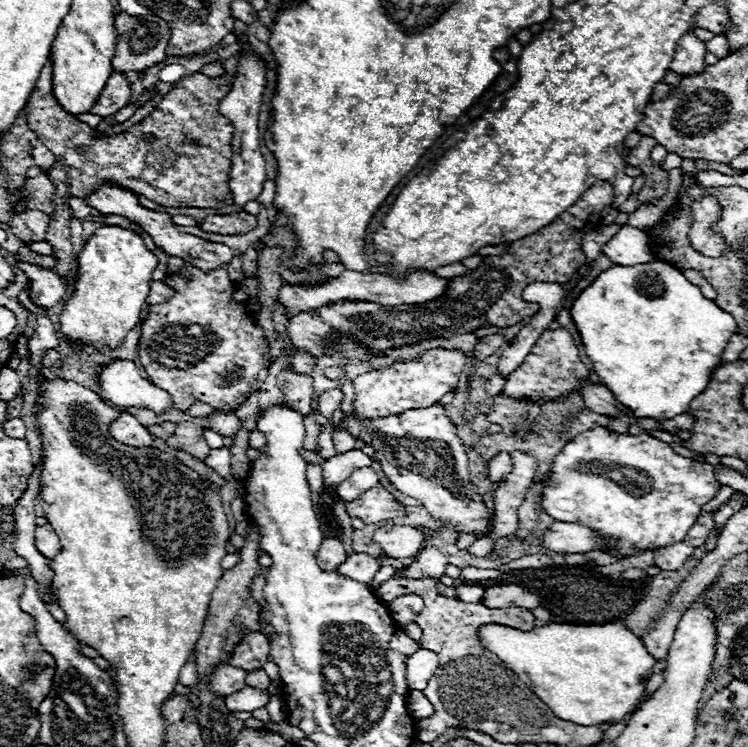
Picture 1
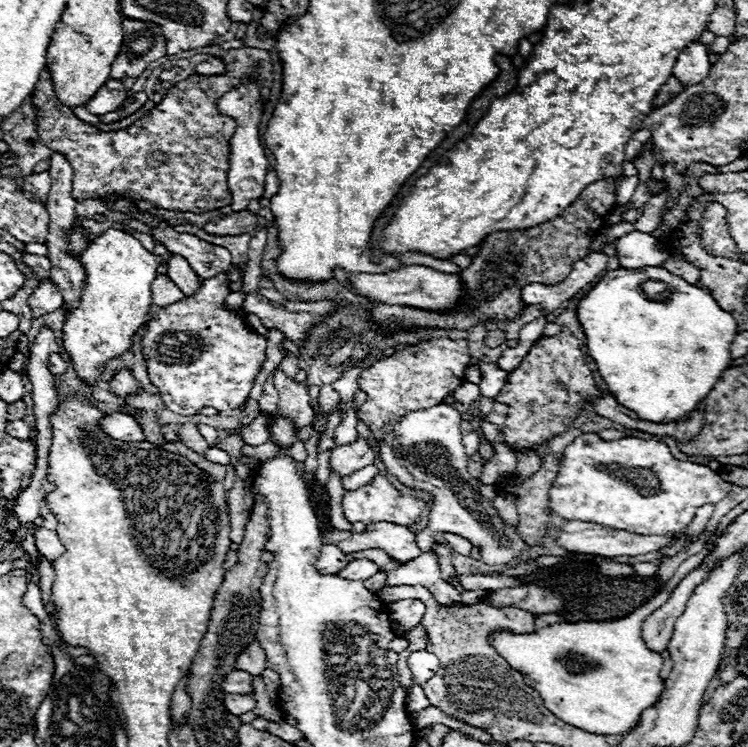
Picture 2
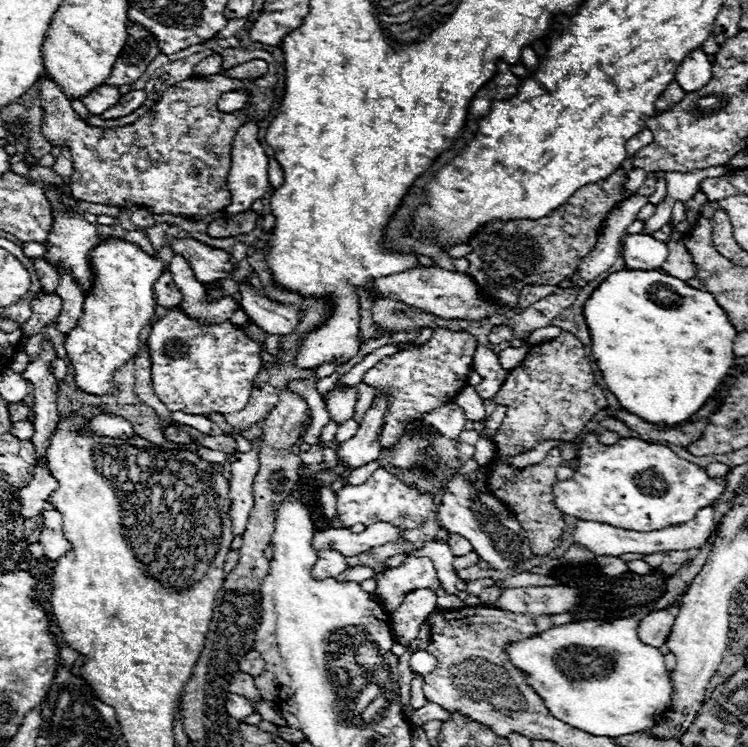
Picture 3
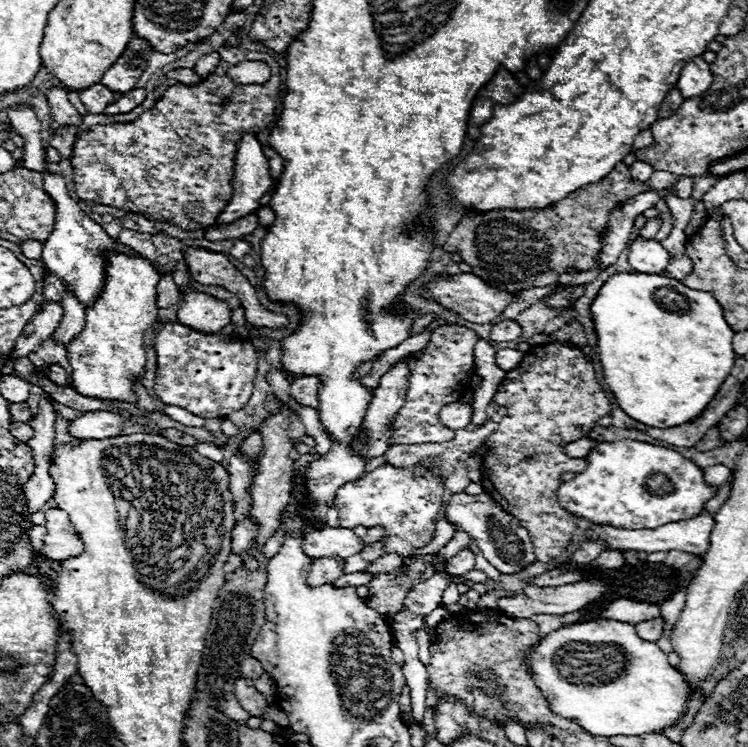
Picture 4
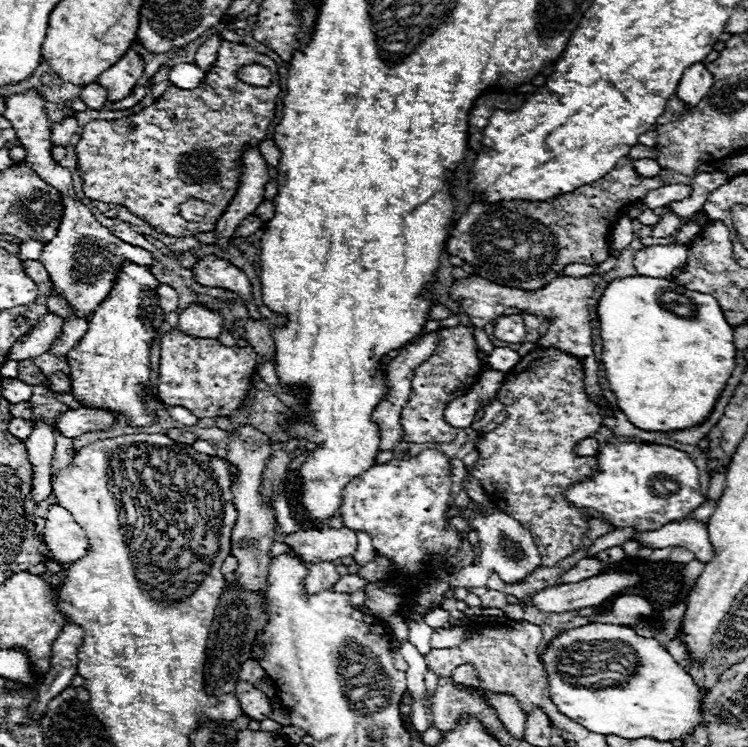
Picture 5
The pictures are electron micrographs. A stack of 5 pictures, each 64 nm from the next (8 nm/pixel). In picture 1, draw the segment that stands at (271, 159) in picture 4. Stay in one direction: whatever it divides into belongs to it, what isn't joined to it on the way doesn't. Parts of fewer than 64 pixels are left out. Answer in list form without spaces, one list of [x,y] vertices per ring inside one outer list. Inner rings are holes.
[[[266,180],[266,184],[264,184],[264,190],[262,190],[262,194],[258,196],[256,199],[257,202],[264,204],[266,206],[266,210],[268,214],[270,214],[270,220],[274,222],[276,220],[276,210],[274,210],[274,197],[276,196],[276,184],[274,184],[274,180]]]

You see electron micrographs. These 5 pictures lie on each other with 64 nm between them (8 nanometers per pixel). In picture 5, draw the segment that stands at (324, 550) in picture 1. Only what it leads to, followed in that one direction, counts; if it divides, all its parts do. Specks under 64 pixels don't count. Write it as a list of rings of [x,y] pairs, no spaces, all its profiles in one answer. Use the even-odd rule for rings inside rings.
[[[310,564],[308,576],[306,576],[306,592],[318,594],[322,590],[330,590],[332,584],[336,584],[340,574],[336,572],[334,564]]]

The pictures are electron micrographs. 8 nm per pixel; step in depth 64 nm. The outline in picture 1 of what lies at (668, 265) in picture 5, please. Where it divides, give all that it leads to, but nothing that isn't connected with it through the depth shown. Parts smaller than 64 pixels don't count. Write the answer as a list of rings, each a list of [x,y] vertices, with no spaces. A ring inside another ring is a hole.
[[[624,226],[604,248],[602,252],[614,262],[622,266],[636,266],[636,264],[650,264],[658,262],[658,258],[650,250],[650,238],[646,232]]]

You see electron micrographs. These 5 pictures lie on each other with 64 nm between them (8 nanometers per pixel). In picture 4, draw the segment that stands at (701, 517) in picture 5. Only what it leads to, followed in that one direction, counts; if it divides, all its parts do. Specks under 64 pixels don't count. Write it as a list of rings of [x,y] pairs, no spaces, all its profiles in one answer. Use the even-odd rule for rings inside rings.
[[[730,477],[727,483],[717,492],[717,494],[705,504],[702,511],[706,511],[712,514],[715,513],[728,499],[731,492],[731,484],[732,477]]]

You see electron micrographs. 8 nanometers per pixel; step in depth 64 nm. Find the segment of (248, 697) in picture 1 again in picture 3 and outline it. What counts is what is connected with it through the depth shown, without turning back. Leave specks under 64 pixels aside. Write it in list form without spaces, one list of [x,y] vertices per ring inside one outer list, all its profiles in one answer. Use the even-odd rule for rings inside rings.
[[[228,694],[228,708],[226,712],[236,718],[236,720],[242,720],[246,716],[250,716],[254,710],[252,710],[252,704],[246,704],[246,700],[242,700],[242,696],[234,696],[234,694]]]

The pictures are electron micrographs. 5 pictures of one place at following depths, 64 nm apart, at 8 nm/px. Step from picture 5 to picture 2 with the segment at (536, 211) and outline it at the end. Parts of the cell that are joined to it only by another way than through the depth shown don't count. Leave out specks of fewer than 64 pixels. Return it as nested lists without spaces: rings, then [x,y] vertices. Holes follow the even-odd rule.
[[[616,178],[598,180],[582,190],[582,194],[556,218],[542,222],[526,230],[508,230],[492,232],[478,246],[478,254],[472,258],[472,264],[460,272],[460,278],[466,286],[466,304],[462,310],[452,314],[436,314],[420,308],[408,306],[386,306],[380,304],[374,308],[374,320],[384,324],[408,326],[434,326],[434,328],[462,328],[474,326],[478,320],[500,318],[512,320],[524,312],[520,290],[528,284],[560,284],[572,272],[574,264],[582,260],[594,240],[594,232],[602,226],[604,218],[616,206]],[[586,194],[586,196],[582,196]],[[574,210],[574,212],[568,212]]]

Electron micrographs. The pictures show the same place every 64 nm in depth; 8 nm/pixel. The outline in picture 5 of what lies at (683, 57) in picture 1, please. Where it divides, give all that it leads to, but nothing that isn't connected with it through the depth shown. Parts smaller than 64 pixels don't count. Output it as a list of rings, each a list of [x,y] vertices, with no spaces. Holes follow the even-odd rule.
[[[694,64],[694,68],[690,68],[686,72],[686,76],[682,76],[682,84],[678,84],[676,96],[688,108],[696,108],[698,102],[710,92],[712,84],[714,84],[714,80],[712,80],[712,74],[706,70],[706,66]]]

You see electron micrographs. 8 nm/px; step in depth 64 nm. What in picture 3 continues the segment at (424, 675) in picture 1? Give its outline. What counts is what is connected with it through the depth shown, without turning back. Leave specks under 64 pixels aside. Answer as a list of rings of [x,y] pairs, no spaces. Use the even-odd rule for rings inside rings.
[[[420,650],[420,652],[414,652],[414,654],[412,654],[410,666],[412,666],[418,674],[424,676],[426,672],[430,672],[430,670],[436,666],[436,660],[434,660],[434,656],[430,656],[430,652]]]

